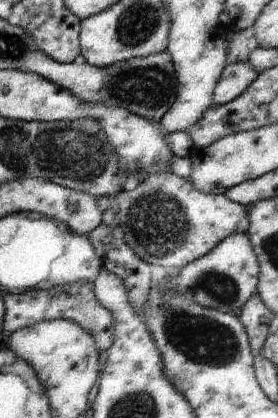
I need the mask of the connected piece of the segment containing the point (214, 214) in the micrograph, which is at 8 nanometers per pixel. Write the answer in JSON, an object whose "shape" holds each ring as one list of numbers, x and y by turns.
{"shape":[[162,171,148,175,134,190,125,189,113,197,98,197,97,205,103,213,115,209,116,225,123,228,124,240,133,253,147,262,156,265,161,271,181,269,183,266,206,256,219,242,234,233,247,234,249,229,248,208,226,198,225,194,211,195,194,188,191,179,185,179,172,171]]}

